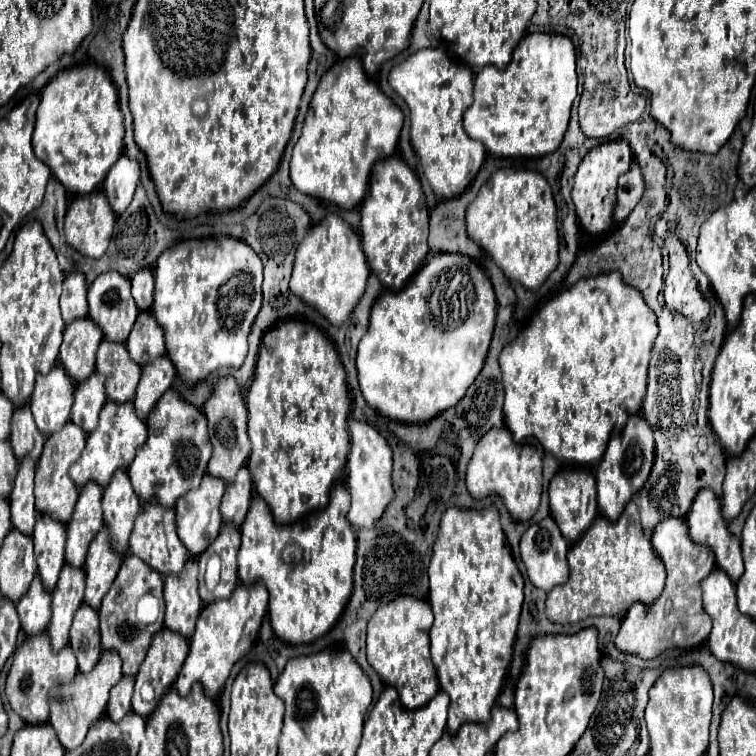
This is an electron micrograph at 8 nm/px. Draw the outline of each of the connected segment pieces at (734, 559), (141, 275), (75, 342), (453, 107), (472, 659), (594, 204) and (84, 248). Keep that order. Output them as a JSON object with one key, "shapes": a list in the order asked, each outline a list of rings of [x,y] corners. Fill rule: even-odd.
{"shapes":[[[[706,487],[706,491],[698,491],[698,495],[696,495],[694,503],[692,503],[692,509],[690,509],[690,513],[686,515],[686,523],[688,523],[688,529],[690,529],[690,539],[692,539],[694,543],[708,545],[708,547],[714,551],[714,555],[716,555],[718,567],[724,569],[732,581],[738,581],[740,575],[742,575],[742,571],[744,571],[740,541],[728,531],[726,519],[722,517],[720,501],[716,499],[714,491],[710,491],[708,487]]],[[[142,267],[134,273],[132,281],[132,297],[140,311],[146,311],[152,307],[152,295],[154,295],[154,275],[152,269]]],[[[88,317],[66,325],[64,341],[60,345],[60,365],[76,383],[94,373],[94,359],[100,341],[102,329]]],[[[418,49],[404,63],[392,67],[388,75],[390,87],[404,99],[410,109],[410,141],[420,157],[424,175],[432,191],[442,199],[458,197],[480,171],[486,149],[480,141],[466,135],[462,115],[472,103],[474,77],[468,63],[454,59],[444,49]]],[[[490,505],[486,509],[452,507],[444,511],[438,537],[432,547],[428,577],[430,577],[428,603],[432,605],[434,614],[434,622],[430,629],[432,662],[438,673],[440,689],[446,691],[450,697],[446,727],[454,735],[456,729],[466,721],[486,723],[490,719],[490,709],[496,703],[506,669],[512,659],[512,645],[524,599],[522,593],[524,579],[518,571],[518,565],[512,559],[496,505]]],[[[610,141],[602,143],[588,151],[588,155],[582,159],[572,187],[572,201],[576,207],[576,215],[584,231],[590,235],[606,233],[612,227],[612,207],[616,199],[616,185],[618,177],[630,171],[630,165],[634,161],[634,153],[630,149],[628,141]]],[[[104,191],[76,197],[66,211],[64,239],[70,247],[88,257],[102,257],[108,249],[116,215]]]]}

